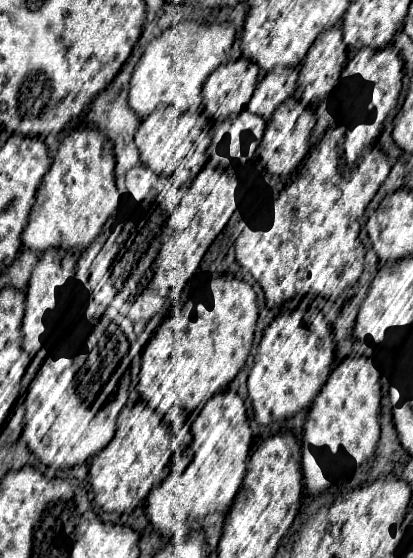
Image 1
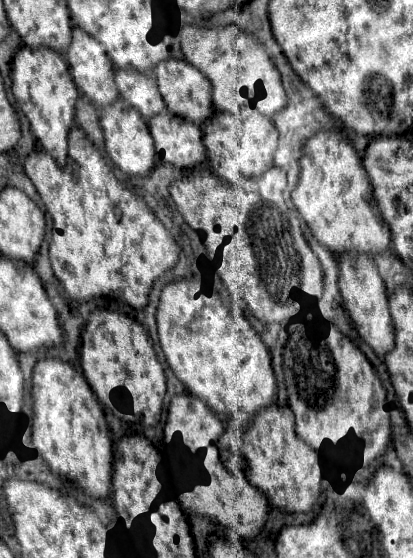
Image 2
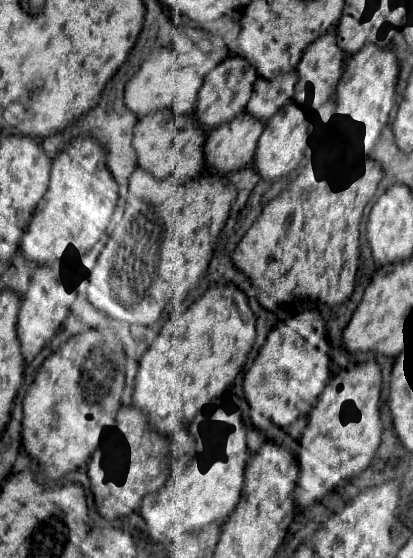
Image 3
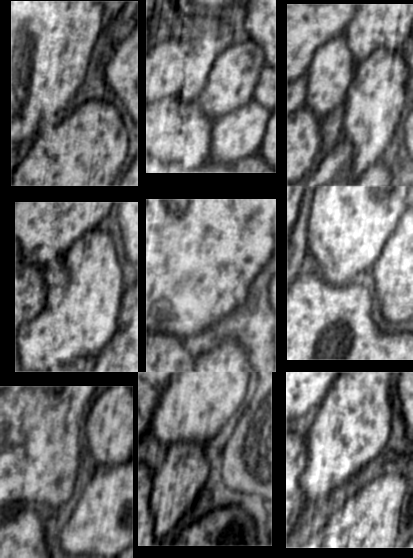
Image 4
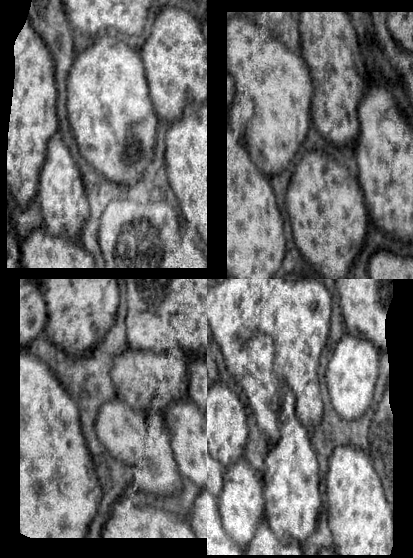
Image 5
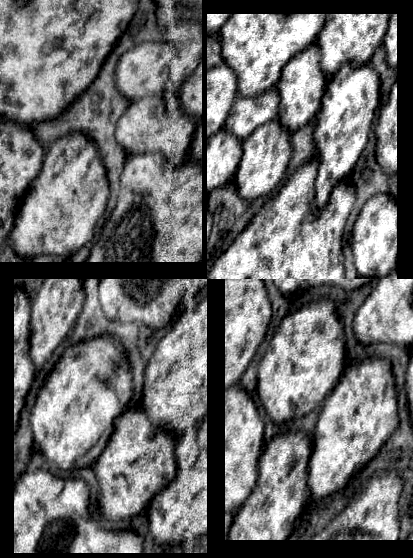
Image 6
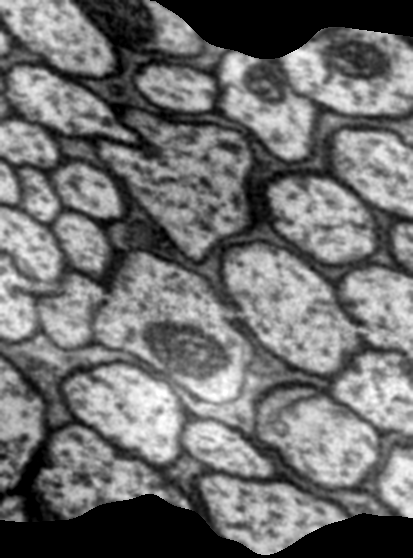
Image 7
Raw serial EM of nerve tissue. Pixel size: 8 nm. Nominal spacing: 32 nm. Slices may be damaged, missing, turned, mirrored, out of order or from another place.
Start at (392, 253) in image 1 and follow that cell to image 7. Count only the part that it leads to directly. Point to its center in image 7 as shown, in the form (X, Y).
(167, 85)

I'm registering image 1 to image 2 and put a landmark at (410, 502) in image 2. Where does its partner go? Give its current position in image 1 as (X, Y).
(2, 502)

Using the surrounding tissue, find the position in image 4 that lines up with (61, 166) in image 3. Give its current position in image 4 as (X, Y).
(206, 364)

